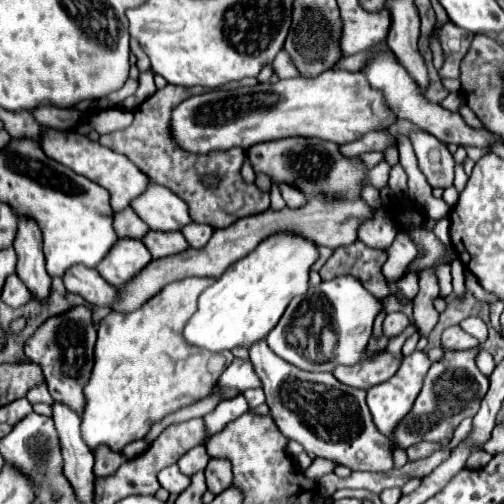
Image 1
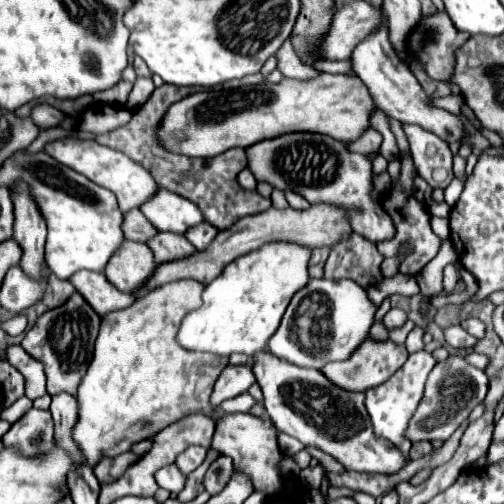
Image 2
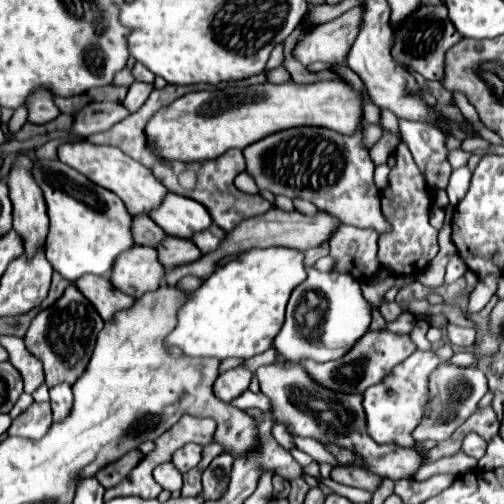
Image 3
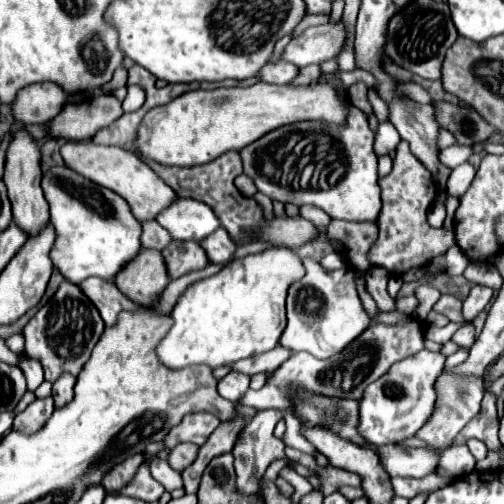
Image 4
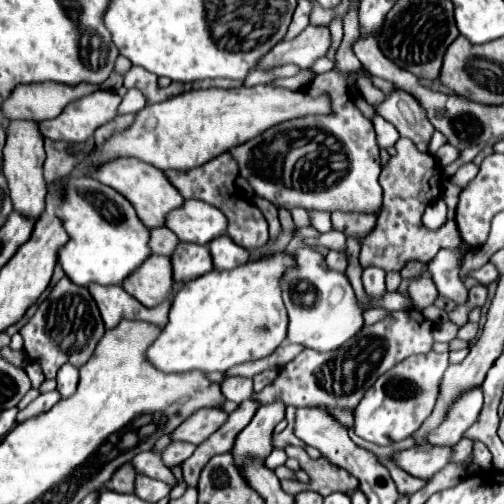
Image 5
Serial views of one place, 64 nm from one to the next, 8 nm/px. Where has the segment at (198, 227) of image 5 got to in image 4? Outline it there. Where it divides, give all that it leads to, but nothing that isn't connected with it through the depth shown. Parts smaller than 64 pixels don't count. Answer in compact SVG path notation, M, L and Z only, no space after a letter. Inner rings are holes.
M178 198L176 204L168 206L160 218L156 218L160 226L164 226L174 240L196 240L202 242L212 232L216 232L222 224L214 210L192 198Z

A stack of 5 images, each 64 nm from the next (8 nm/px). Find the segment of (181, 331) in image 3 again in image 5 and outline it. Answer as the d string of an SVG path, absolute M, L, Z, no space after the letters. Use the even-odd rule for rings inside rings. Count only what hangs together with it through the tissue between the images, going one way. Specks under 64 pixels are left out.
M286 252L266 256L262 260L254 260L244 268L234 268L228 272L212 270L208 276L200 276L200 280L192 280L192 284L184 284L172 300L168 324L162 328L160 336L146 350L150 364L154 364L162 372L190 372L200 370L208 372L226 372L232 366L254 362L270 356L284 340L288 316L280 296L280 276L284 268L292 266L292 256Z

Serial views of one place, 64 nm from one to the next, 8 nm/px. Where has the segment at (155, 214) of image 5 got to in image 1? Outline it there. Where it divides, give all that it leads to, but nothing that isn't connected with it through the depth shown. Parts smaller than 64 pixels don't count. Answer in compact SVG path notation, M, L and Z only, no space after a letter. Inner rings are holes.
M44 130L42 132L42 142L40 142L42 150L46 156L50 156L52 160L72 168L76 174L82 174L86 178L90 178L92 182L100 184L102 188L106 188L112 196L112 208L116 212L128 208L132 204L132 200L136 200L140 194L146 192L150 178L140 172L140 168L136 168L136 164L132 164L126 156L108 150L106 146L92 142L88 136L76 134L76 132L58 132L58 130Z

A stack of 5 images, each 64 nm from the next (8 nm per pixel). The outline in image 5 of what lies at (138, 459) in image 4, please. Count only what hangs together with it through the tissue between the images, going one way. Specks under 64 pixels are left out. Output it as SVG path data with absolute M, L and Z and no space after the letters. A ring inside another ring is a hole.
M124 464L114 472L114 476L112 476L112 480L108 480L106 488L114 490L114 492L122 492L122 494L132 494L134 492L134 478L136 478L136 474L130 472L128 464Z

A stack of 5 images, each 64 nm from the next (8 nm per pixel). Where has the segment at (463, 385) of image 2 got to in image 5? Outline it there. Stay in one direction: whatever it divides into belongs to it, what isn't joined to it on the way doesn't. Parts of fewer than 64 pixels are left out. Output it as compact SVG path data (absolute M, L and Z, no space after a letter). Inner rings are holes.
M474 388L472 392L468 392L468 396L464 396L464 400L460 400L460 404L456 404L456 408L452 408L452 412L448 412L448 420L444 420L444 424L436 428L436 432L432 432L432 440L428 442L458 444L464 432L478 420L480 410L482 410L482 392L480 388Z

